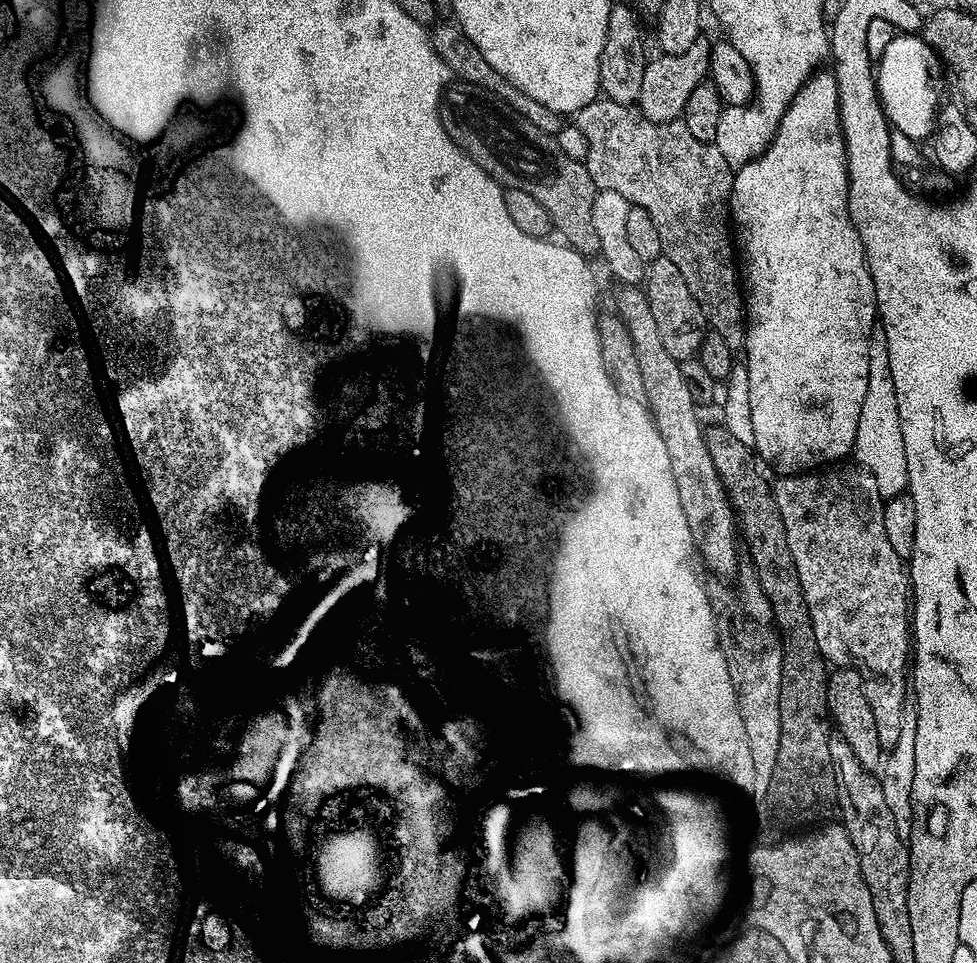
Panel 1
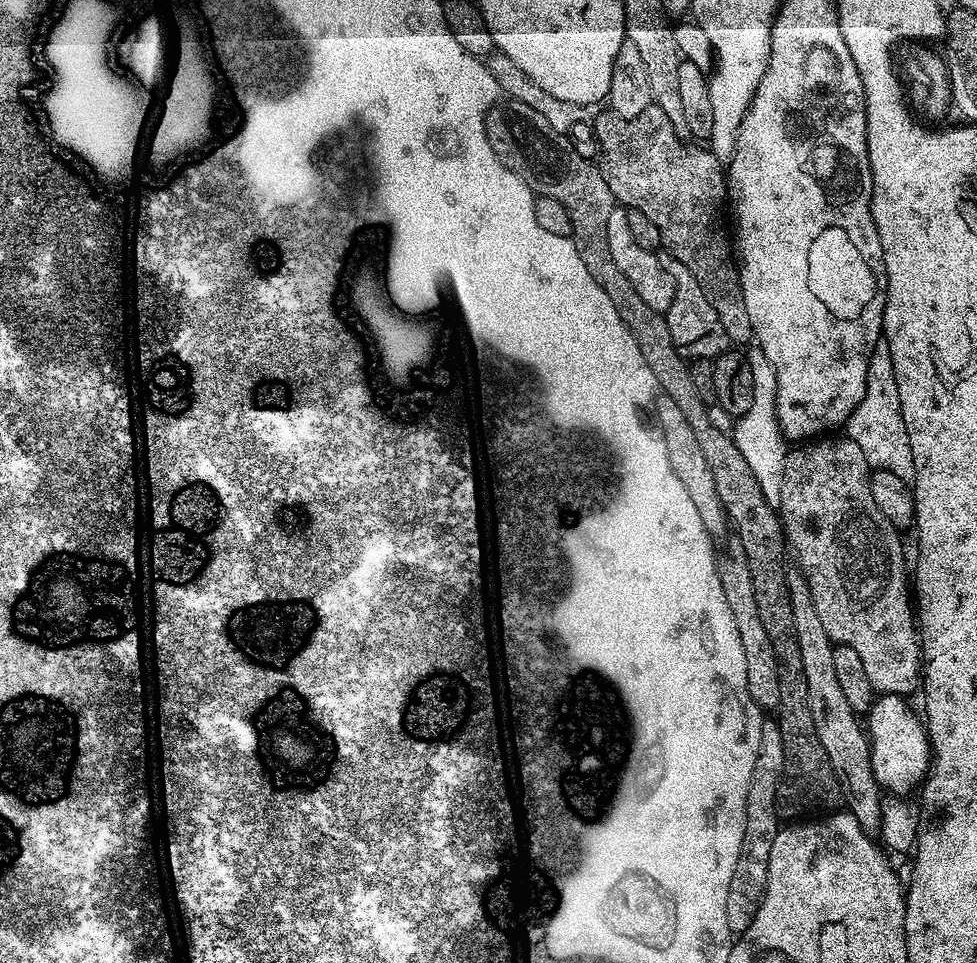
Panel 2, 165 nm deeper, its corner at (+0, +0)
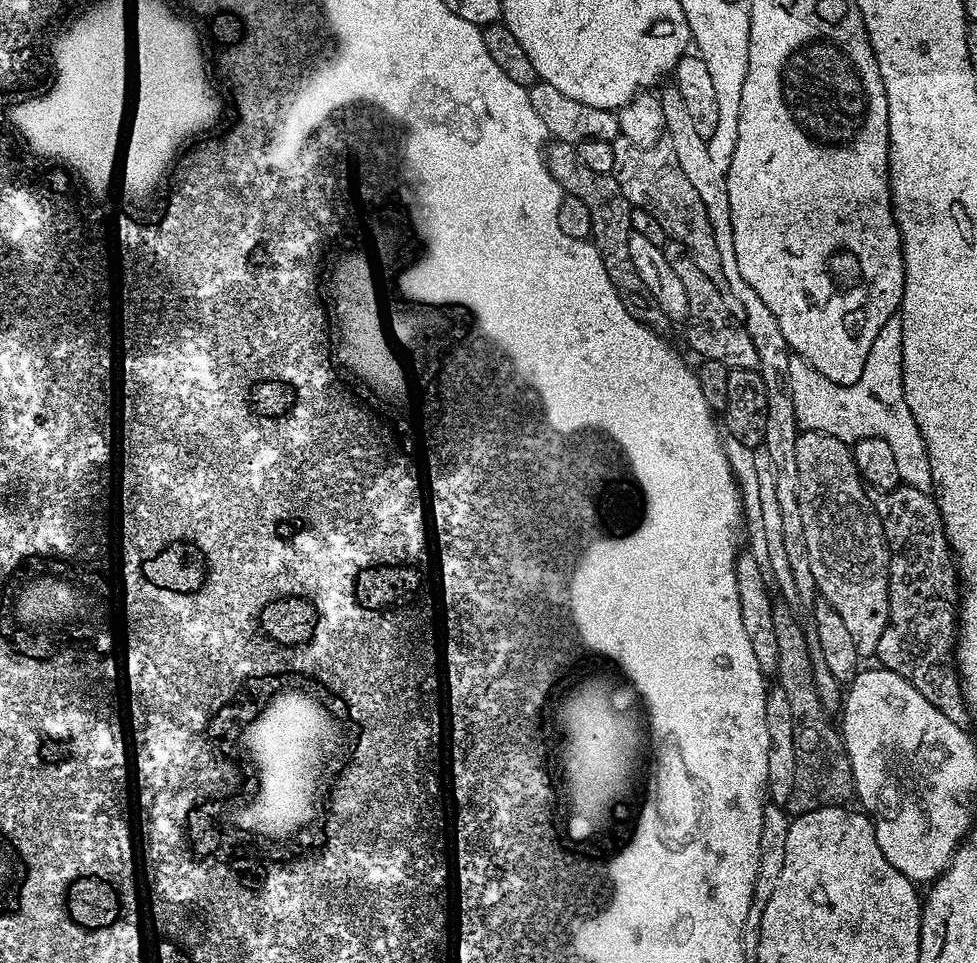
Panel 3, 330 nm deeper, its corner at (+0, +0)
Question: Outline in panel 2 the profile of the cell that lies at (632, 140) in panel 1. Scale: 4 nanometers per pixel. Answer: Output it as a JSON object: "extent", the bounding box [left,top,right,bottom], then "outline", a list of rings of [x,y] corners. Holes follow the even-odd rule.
{"extent":[594,103,753,345],"outline":[[[654,103],[634,118],[622,118],[614,111],[605,110],[594,120],[594,127],[596,140],[600,144],[598,167],[614,198],[623,207],[646,214],[646,218],[658,226],[661,245],[674,258],[678,258],[678,262],[682,262],[682,266],[686,266],[694,278],[698,278],[706,298],[714,310],[718,310],[718,318],[722,318],[722,330],[726,330],[729,341],[733,345],[747,345],[753,339],[750,314],[744,305],[740,269],[730,239],[730,228],[724,225],[724,204],[726,208],[729,199],[725,165],[707,147],[685,142],[674,130],[670,118],[666,118],[665,112]]]}

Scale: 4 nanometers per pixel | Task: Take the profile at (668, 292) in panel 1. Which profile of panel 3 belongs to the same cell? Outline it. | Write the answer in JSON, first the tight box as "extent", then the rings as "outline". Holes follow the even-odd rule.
{"extent":[663,240,758,370],"outline":[[[668,240],[663,245],[663,250],[674,274],[678,274],[678,278],[682,278],[682,286],[686,286],[686,298],[690,302],[686,321],[688,344],[697,352],[697,357],[722,362],[730,370],[733,368],[756,368],[758,350],[754,350],[754,342],[750,342],[750,334],[744,329],[741,317],[730,307],[721,285],[713,277],[707,276],[692,261],[686,246],[682,246],[677,240]]]}

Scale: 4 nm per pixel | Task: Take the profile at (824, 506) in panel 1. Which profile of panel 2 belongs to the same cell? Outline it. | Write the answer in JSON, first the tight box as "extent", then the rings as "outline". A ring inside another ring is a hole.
{"extent":[778,438,922,698],"outline":[[[816,438],[787,453],[778,507],[786,544],[809,582],[814,607],[833,645],[850,646],[861,656],[866,678],[870,678],[877,693],[908,698],[922,684],[922,653],[918,620],[910,599],[910,564],[904,561],[901,533],[878,510],[874,494],[870,494],[870,465],[858,442],[832,439],[836,438]]]}

